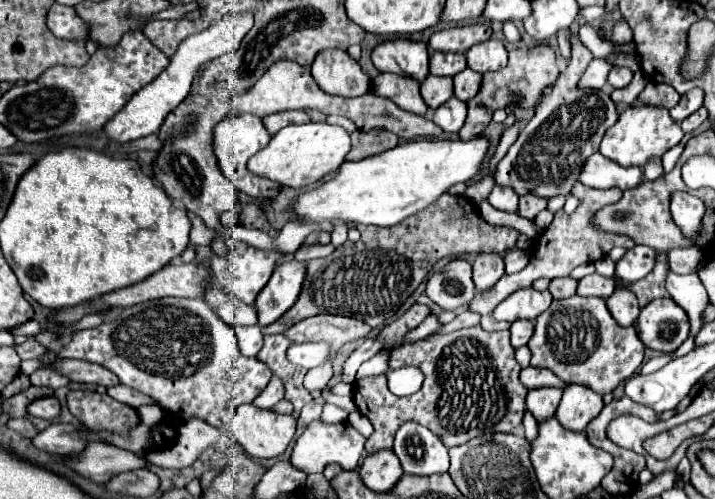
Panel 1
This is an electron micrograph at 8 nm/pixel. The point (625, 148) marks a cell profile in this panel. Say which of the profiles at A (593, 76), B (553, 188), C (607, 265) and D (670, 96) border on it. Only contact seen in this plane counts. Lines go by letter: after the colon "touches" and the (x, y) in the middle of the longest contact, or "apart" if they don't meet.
A: apart
B: touches (605, 131)
C: apart
D: touches (651, 105)

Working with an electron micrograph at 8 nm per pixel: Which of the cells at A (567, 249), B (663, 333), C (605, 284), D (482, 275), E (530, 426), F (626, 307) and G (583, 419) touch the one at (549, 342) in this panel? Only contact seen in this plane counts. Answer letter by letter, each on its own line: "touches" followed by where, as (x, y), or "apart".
A: apart
B: touches (638, 336)
C: touches (590, 296)
D: apart
E: apart
F: touches (614, 318)
G: touches (588, 387)

